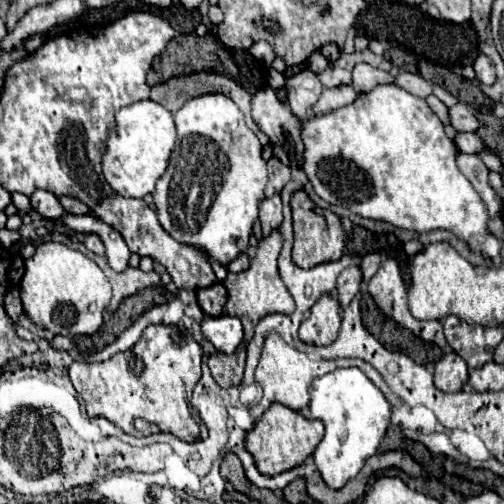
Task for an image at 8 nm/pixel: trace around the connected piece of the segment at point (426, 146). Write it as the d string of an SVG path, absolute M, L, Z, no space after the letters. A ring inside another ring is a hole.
M378 85L368 93L360 93L352 105L304 119L300 135L304 141L302 169L314 191L326 203L346 205L356 215L386 221L416 233L448 229L468 241L470 249L500 265L500 241L488 233L488 211L470 181L456 167L458 149L444 133L444 123L432 113L424 99L396 85Z

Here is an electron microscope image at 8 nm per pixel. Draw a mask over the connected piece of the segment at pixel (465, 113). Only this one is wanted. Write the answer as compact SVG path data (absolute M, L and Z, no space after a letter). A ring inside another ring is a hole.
M456 103L448 109L450 125L460 131L476 131L480 127L480 121L474 117L474 109L466 103Z

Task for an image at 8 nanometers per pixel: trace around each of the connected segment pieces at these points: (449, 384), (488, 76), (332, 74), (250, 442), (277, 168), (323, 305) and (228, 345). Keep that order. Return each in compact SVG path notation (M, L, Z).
M448 353L436 363L434 385L440 391L446 391L446 393L460 391L466 381L468 381L468 367L458 353Z
M478 55L474 61L474 71L476 71L476 79L484 85L492 85L496 81L496 73L494 73L494 65L486 55Z
M328 67L318 75L320 83L324 87L338 87L338 85L350 85L352 83L352 75L346 69L340 67Z
M272 403L270 409L260 417L246 437L246 449L252 453L254 463L264 475L278 475L304 463L314 453L316 445L324 437L324 423L318 419L306 419L300 411L288 409L286 405Z
M272 157L268 161L268 187L266 197L272 197L274 193L280 193L282 187L290 181L290 167L284 165L278 157Z
M322 295L310 309L310 317L300 325L300 339L312 345L330 345L340 331L342 307L332 295Z
M206 315L202 321L202 333L222 353L234 353L234 349L240 345L244 337L240 319L230 315L220 315L220 317Z

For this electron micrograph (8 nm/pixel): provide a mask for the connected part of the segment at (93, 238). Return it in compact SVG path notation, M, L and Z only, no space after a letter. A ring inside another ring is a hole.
M88 233L86 239L84 239L84 245L86 245L90 251L94 251L96 255L104 255L104 245L102 245L102 241L100 241L98 235Z

